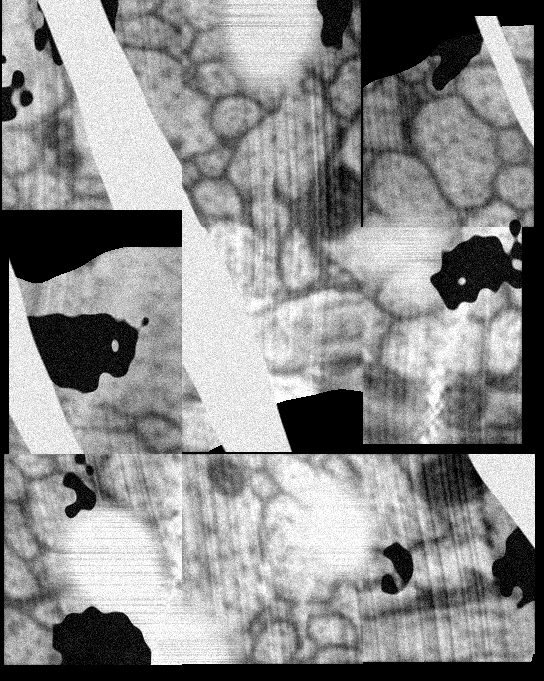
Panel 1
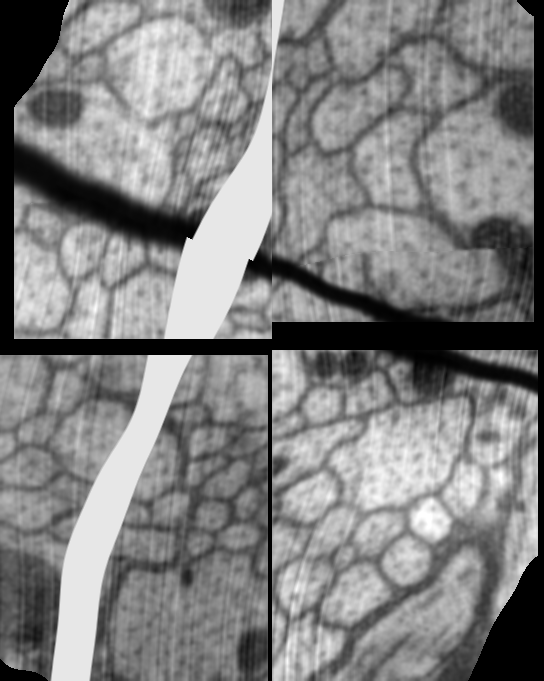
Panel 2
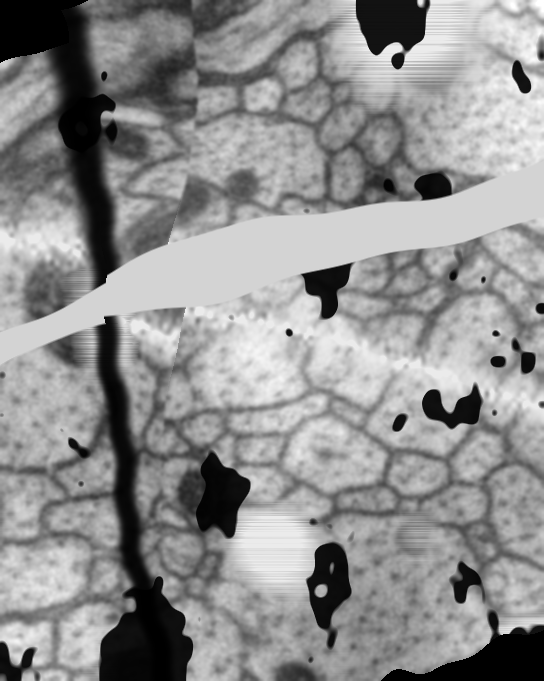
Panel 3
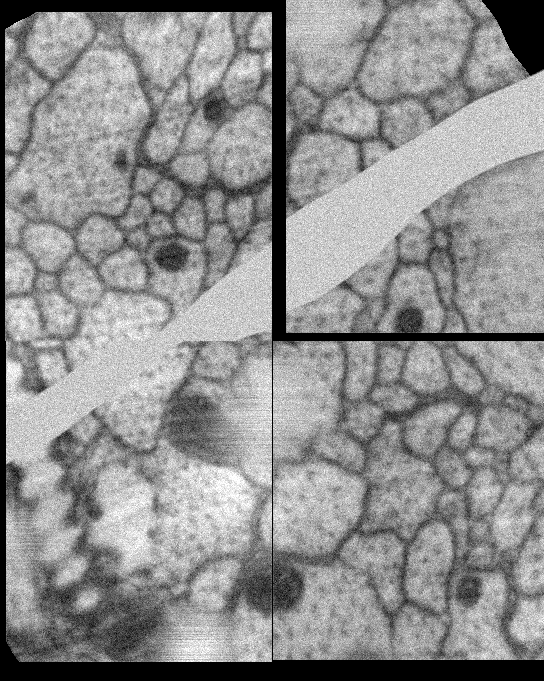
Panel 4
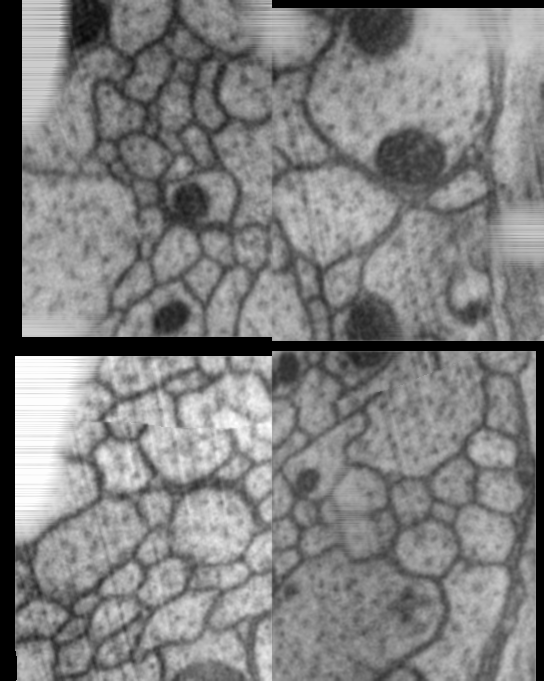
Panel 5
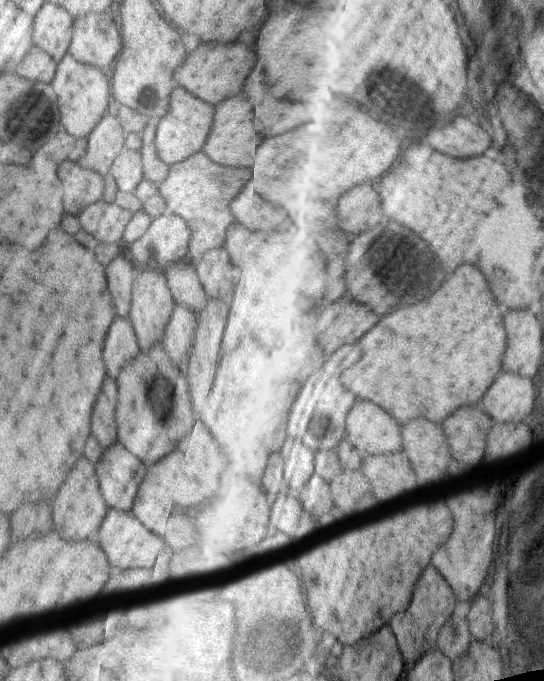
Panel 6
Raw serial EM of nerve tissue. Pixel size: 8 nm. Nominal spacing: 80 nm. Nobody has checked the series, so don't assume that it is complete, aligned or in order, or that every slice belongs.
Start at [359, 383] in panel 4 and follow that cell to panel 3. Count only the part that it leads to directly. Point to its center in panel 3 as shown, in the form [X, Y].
[284, 418]

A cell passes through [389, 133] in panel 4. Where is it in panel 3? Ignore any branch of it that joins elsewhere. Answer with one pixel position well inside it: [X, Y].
[461, 504]

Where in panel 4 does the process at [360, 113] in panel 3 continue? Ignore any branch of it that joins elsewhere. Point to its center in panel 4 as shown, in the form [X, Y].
[78, 280]

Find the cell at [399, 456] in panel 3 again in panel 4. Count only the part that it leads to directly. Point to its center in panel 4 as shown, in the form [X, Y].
[415, 233]

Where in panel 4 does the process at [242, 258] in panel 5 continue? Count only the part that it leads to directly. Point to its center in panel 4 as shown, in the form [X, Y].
[363, 418]

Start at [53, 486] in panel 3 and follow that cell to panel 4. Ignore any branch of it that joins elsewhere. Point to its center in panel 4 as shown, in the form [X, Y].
[416, 636]

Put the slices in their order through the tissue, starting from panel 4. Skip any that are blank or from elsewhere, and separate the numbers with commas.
4, 6, 1, 5, 2, 3

